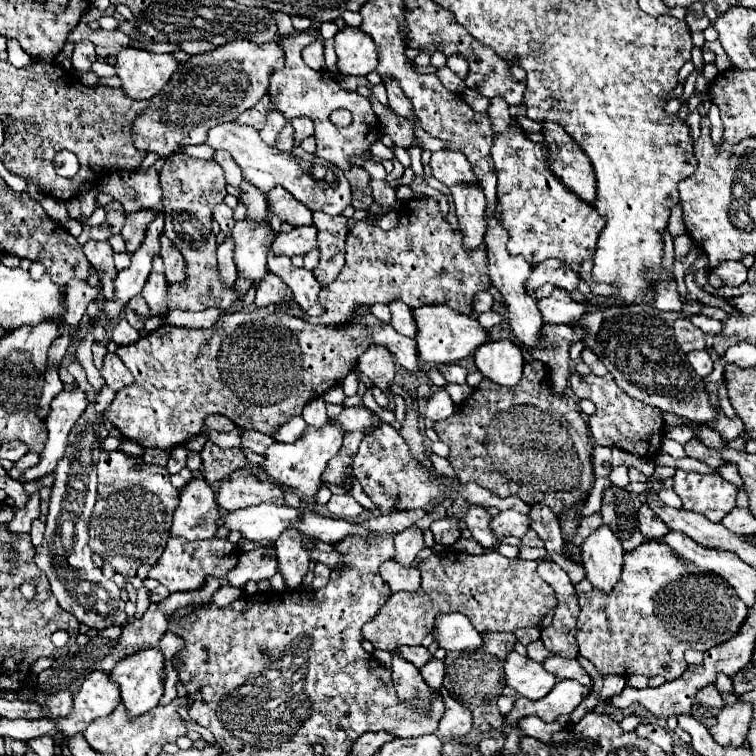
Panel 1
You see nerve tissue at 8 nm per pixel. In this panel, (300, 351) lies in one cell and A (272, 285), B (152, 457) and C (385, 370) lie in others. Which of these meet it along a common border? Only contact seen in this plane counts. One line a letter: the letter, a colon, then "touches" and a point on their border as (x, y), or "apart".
A: touches (263, 306)
B: touches (158, 447)
C: touches (362, 353)

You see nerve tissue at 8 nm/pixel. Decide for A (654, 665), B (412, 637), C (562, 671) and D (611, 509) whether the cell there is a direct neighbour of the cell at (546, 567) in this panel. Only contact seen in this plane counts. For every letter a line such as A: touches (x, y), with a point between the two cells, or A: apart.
A: touches (576, 625)
B: touches (548, 584)
C: touches (564, 657)
D: apart

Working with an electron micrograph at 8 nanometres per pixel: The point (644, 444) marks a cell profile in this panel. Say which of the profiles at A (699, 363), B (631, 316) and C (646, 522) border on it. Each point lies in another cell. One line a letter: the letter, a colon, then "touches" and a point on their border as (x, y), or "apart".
A: apart
B: touches (631, 396)
C: apart

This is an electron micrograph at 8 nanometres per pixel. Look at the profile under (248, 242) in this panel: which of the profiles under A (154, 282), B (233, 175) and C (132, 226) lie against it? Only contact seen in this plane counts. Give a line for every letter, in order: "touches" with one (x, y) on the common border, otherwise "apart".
A: apart
B: apart
C: apart

